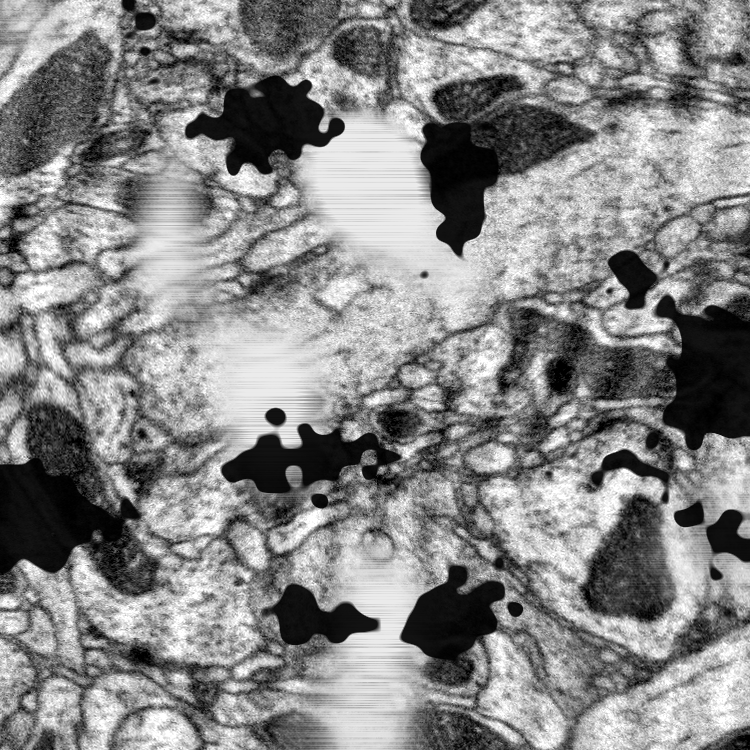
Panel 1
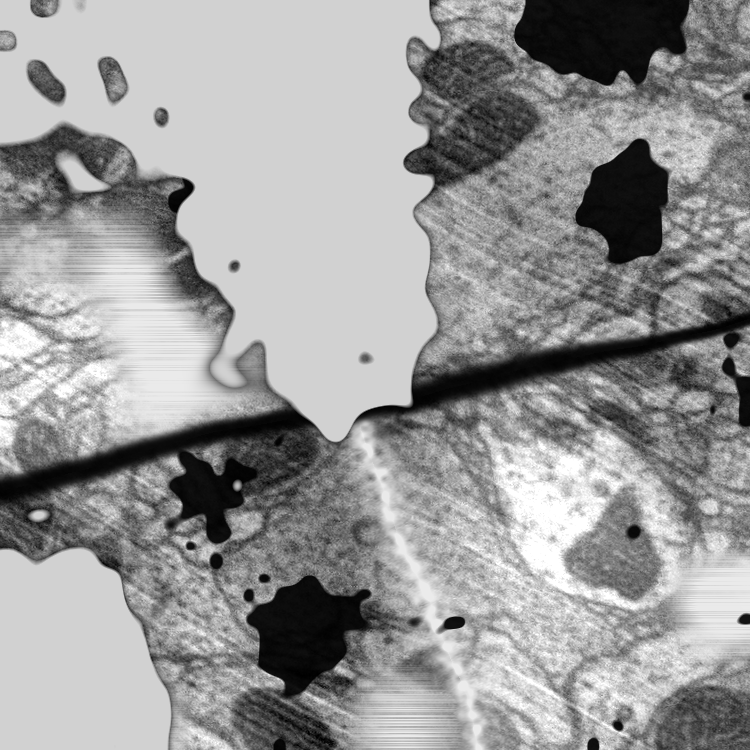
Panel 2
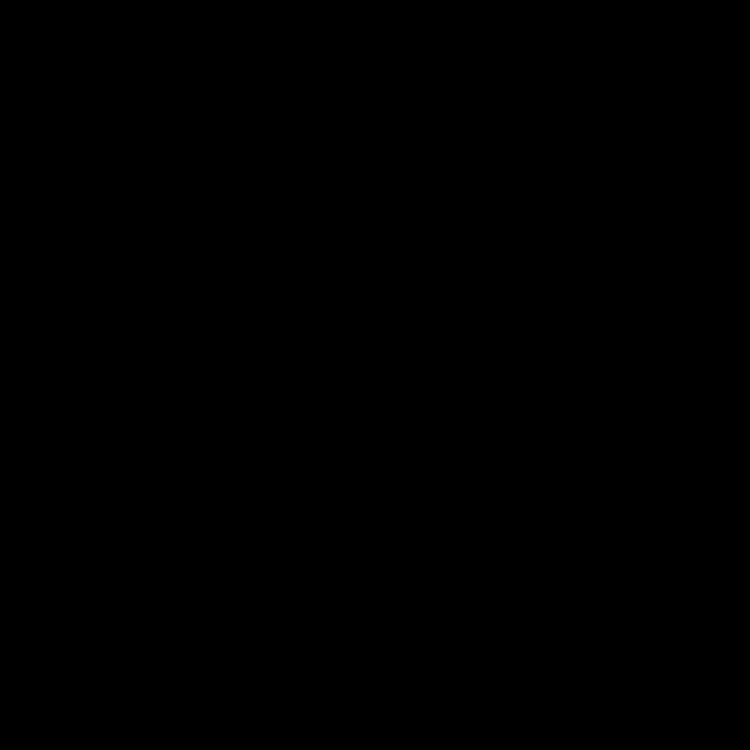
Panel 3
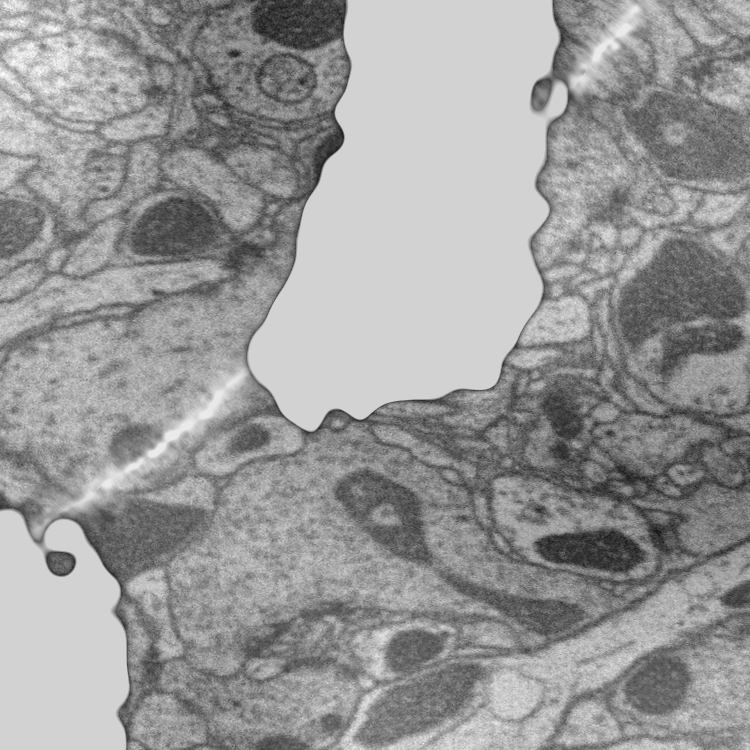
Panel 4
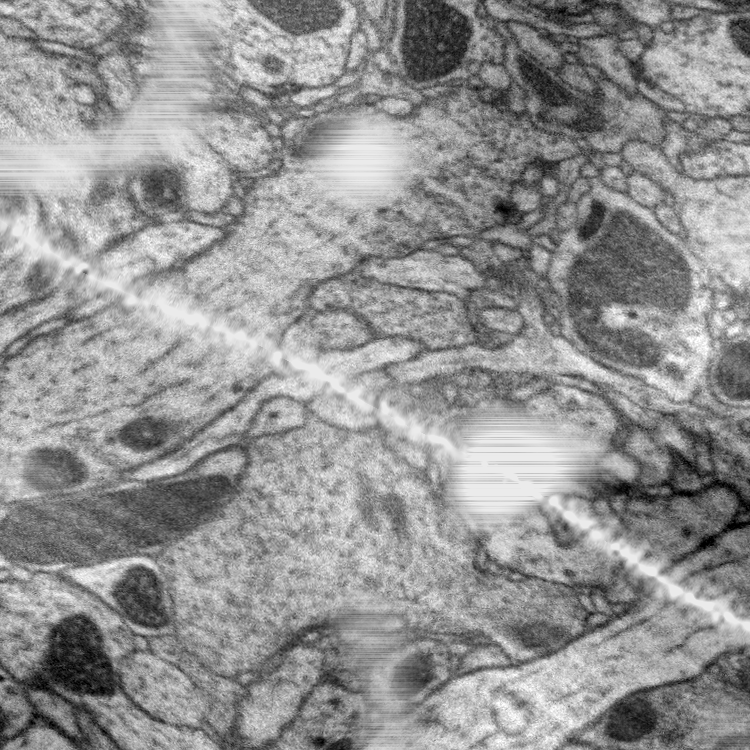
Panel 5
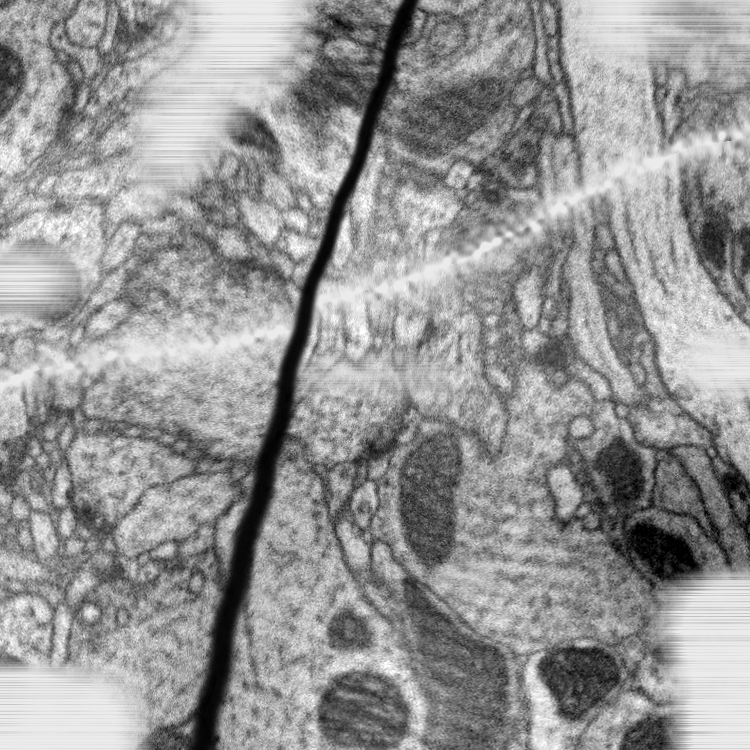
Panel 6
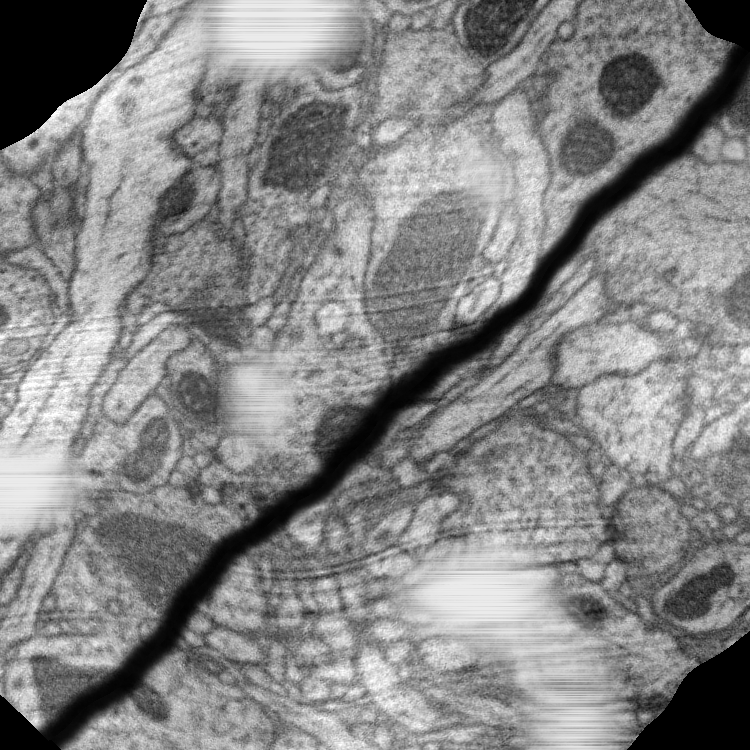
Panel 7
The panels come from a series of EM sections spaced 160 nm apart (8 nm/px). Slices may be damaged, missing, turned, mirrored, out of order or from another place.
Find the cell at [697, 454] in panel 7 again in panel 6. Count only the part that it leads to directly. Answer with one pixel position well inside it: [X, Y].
[42, 529]

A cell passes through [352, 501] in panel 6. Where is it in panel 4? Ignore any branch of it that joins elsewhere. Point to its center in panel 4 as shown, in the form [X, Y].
[262, 435]

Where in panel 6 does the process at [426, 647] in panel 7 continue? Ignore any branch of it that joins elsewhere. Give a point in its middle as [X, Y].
[138, 202]

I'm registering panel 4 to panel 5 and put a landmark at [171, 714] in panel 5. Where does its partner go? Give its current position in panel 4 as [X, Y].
[159, 726]

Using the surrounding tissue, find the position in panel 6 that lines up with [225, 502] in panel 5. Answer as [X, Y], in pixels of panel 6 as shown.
[454, 575]

